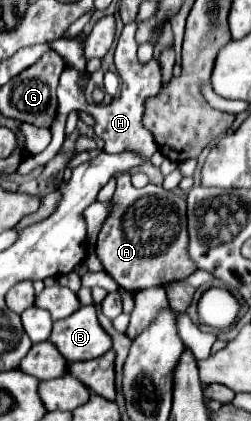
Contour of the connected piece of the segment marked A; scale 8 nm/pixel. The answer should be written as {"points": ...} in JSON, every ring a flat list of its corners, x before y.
{"points":[[117,175,113,207,105,219,99,239,97,257,105,271,125,291,141,291,187,279,197,265,187,257,187,203,173,191,149,183,143,189,131,185,131,175]]}

